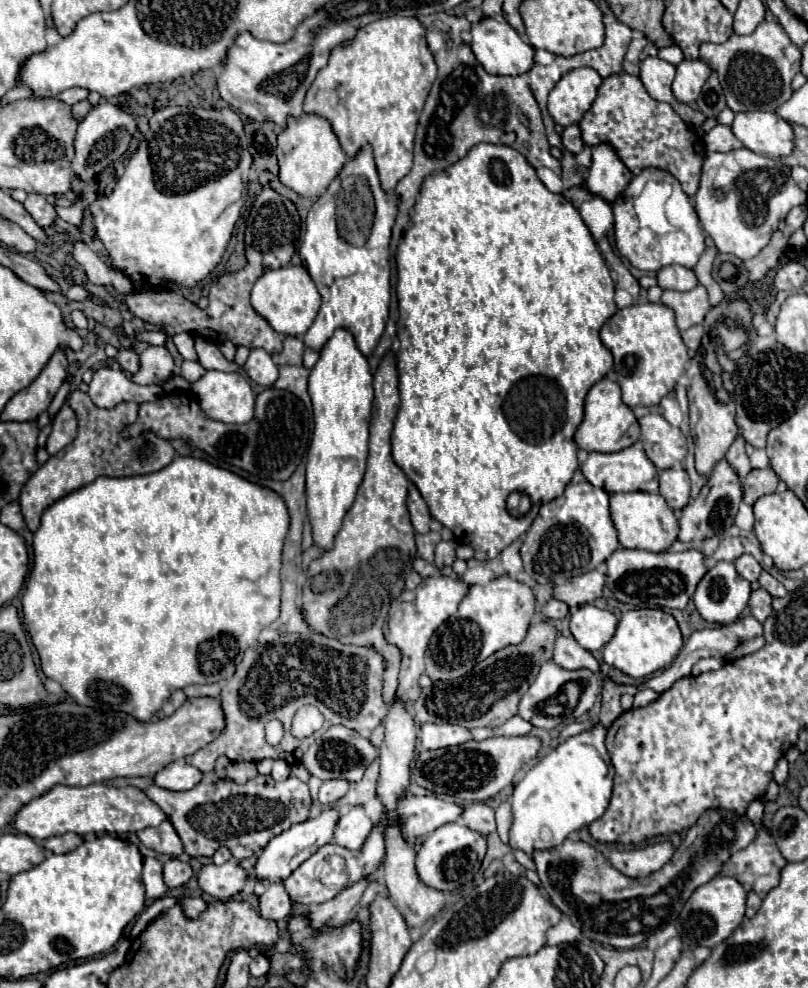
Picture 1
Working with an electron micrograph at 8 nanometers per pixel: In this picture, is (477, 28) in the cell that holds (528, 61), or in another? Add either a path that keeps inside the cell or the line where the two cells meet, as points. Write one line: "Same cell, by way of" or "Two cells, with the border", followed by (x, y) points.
Same cell, by way of (487, 40)

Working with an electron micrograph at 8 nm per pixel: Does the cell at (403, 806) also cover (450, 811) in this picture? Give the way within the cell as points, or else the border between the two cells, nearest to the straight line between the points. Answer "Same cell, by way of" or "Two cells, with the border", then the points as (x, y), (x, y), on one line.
Same cell, by way of (426, 804)

